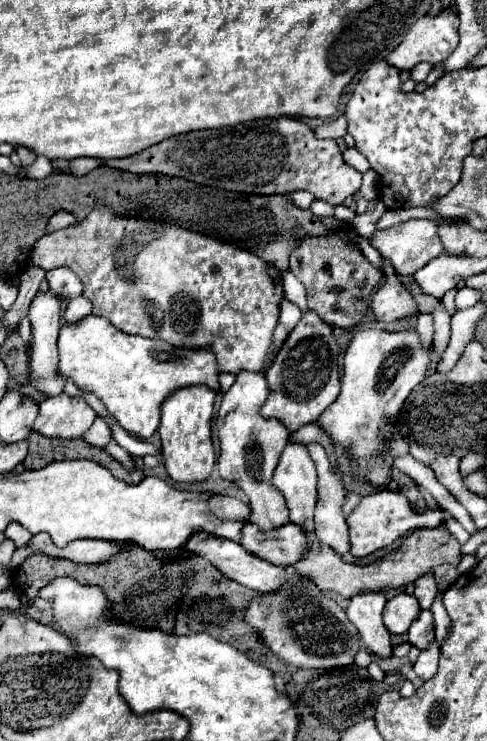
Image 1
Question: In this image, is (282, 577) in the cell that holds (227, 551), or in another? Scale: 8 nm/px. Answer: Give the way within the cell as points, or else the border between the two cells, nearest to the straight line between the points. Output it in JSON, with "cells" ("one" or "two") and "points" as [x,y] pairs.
{"cells":"one","points":[[254,570]]}

